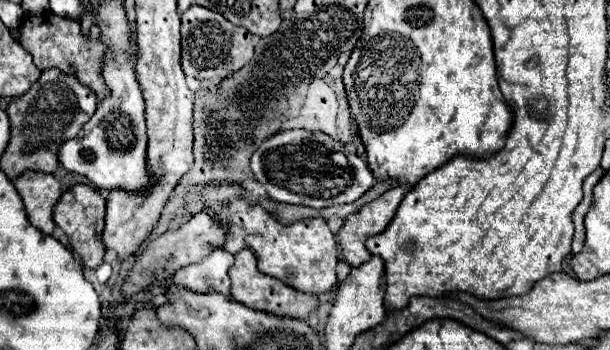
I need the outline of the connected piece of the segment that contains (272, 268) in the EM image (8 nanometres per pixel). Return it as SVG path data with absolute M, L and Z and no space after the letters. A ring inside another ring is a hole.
M214 187L206 193L206 209L216 209L216 215L222 215L222 225L228 225L228 239L224 249L228 253L238 253L240 249L250 247L258 259L258 269L264 275L272 275L300 293L330 293L336 285L336 263L338 263L338 245L336 237L328 229L324 219L306 219L296 225L280 225L268 211L260 205L250 207L240 199L240 187ZM228 201L226 209L220 209L220 203Z

